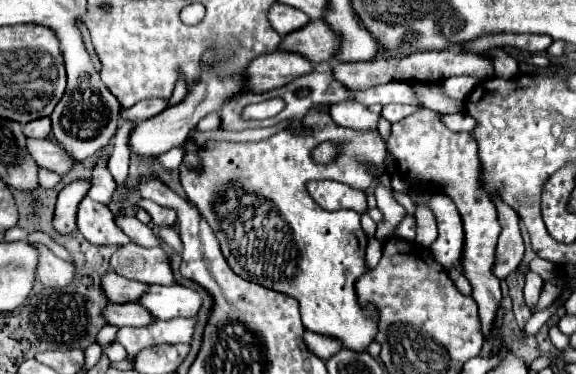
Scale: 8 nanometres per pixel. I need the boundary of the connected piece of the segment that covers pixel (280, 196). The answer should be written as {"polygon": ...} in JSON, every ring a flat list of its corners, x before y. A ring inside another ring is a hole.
{"polygon":[[327,104,315,106,315,112,305,116,303,124,313,128,313,132,307,136,295,136,287,130,281,130,267,140,247,142,247,144,225,142,225,140,207,142,203,148,197,150,201,170,191,170,185,164,179,166,181,184,187,198,197,206,201,216,213,228,213,234,221,244,221,252,237,276,261,284,269,290,277,290,287,296,293,296,295,300,299,300,301,320,307,330,339,338,345,348,363,352,365,346,369,346,377,334,377,314,373,312,373,308,361,308,355,294,355,280,363,272,367,272,365,266,367,236,361,228,361,220,357,212,323,210,309,196,305,184,309,180,337,180,351,188,367,190,377,178,371,168,387,172,385,140,375,130,353,132,351,128,343,128,335,124],[325,140,341,142,345,150,333,164,327,166,313,164,311,148,315,148]]}

